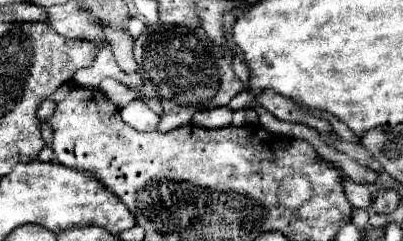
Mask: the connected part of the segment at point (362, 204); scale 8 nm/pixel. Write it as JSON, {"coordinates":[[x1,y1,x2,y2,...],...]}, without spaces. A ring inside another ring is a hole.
{"coordinates":[[332,164,333,168,337,168,341,172,341,178,343,178,341,184,343,184,345,196,351,202,351,206,355,206,355,208,367,208,371,204,371,190,369,190,369,186,367,184,355,184,337,164]]}

